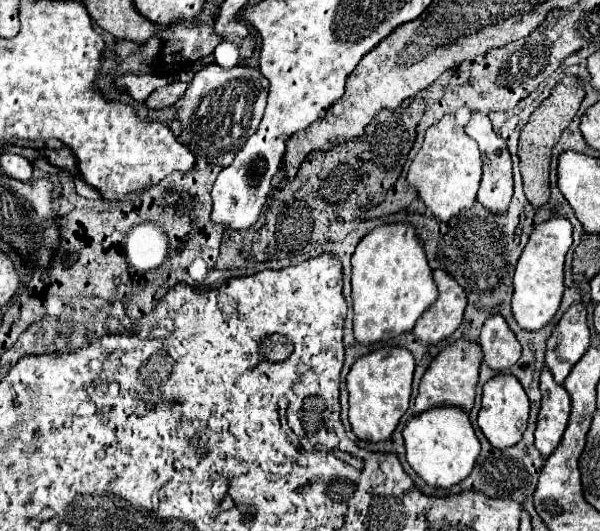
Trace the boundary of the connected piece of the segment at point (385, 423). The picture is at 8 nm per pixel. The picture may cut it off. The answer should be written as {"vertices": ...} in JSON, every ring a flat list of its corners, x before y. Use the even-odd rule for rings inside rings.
{"vertices":[[381,347,357,359,347,375,349,423,361,441,387,441,409,407,415,361,405,347]]}

